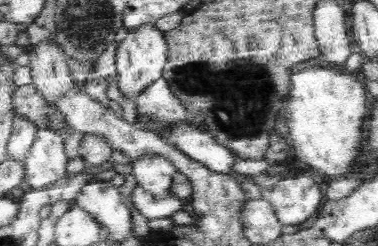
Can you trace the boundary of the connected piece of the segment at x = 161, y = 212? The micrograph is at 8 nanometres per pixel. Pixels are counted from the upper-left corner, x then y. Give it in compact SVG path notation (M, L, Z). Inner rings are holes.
M136 186L131 194L131 203L139 213L150 220L166 219L166 217L172 217L174 214L186 212L184 207L186 207L186 203L191 203L191 200L182 202L173 196L156 198L142 187Z

